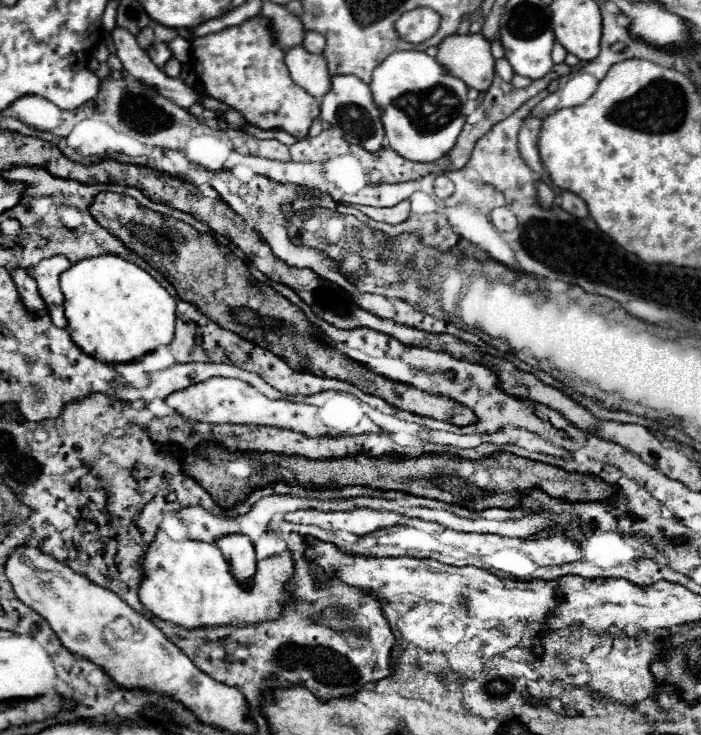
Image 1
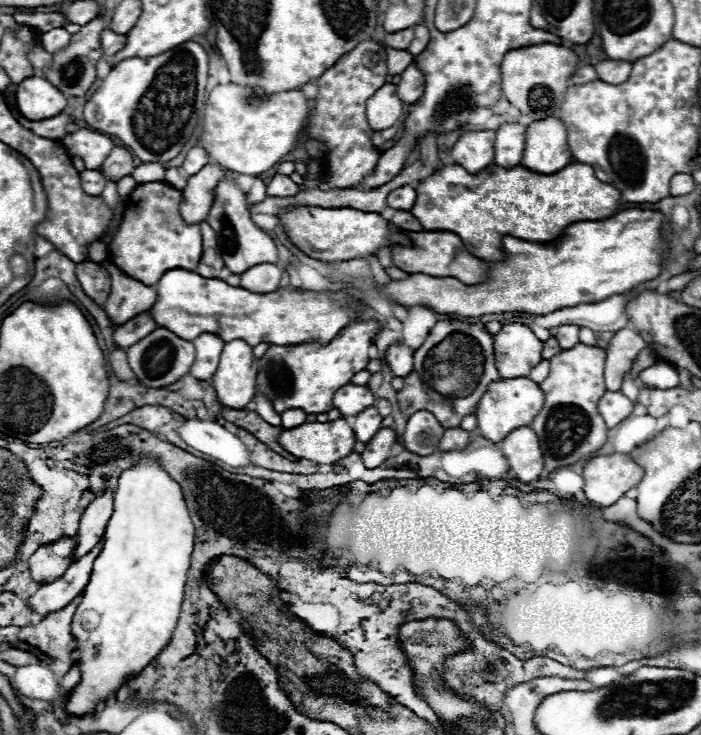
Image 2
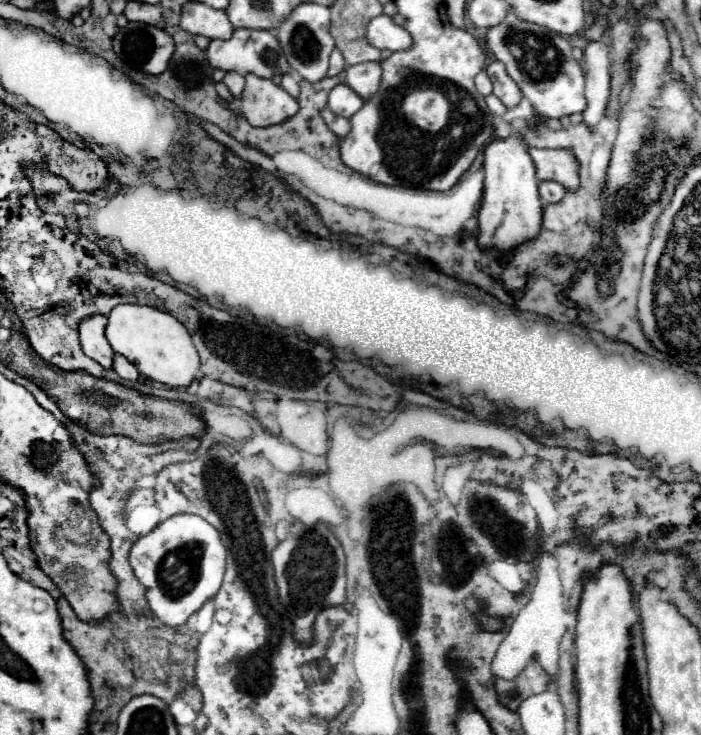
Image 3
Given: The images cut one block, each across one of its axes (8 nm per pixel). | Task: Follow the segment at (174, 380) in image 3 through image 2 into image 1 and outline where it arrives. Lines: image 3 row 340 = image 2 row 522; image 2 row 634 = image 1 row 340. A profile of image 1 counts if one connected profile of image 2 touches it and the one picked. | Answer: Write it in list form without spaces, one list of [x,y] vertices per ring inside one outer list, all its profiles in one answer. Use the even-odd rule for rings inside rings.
[[[114,254],[78,260],[60,274],[60,288],[72,340],[102,362],[132,362],[174,338],[176,300],[134,262]]]

